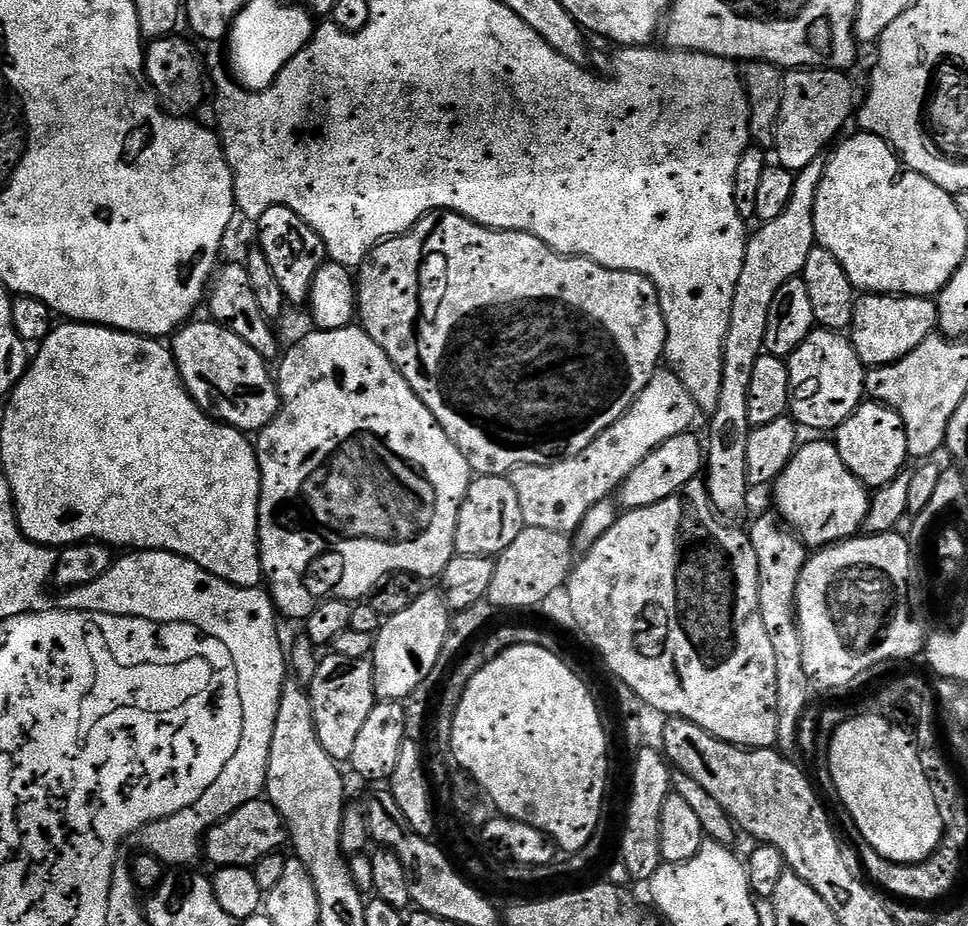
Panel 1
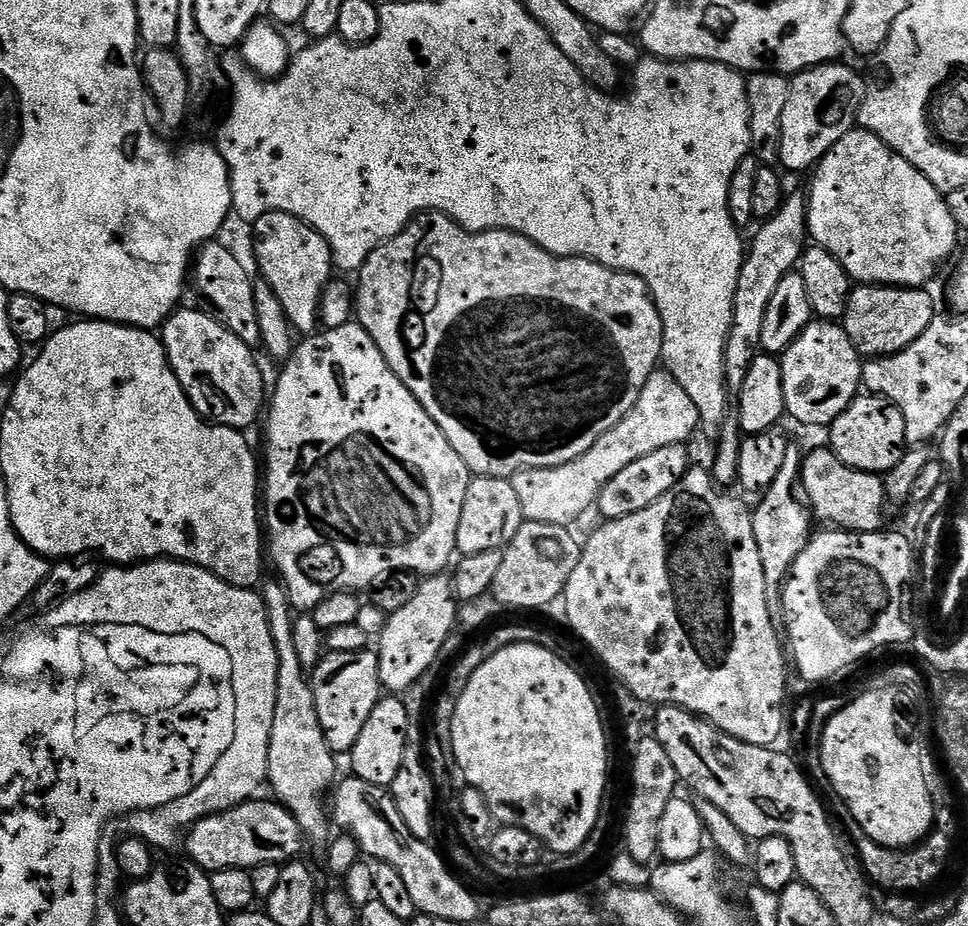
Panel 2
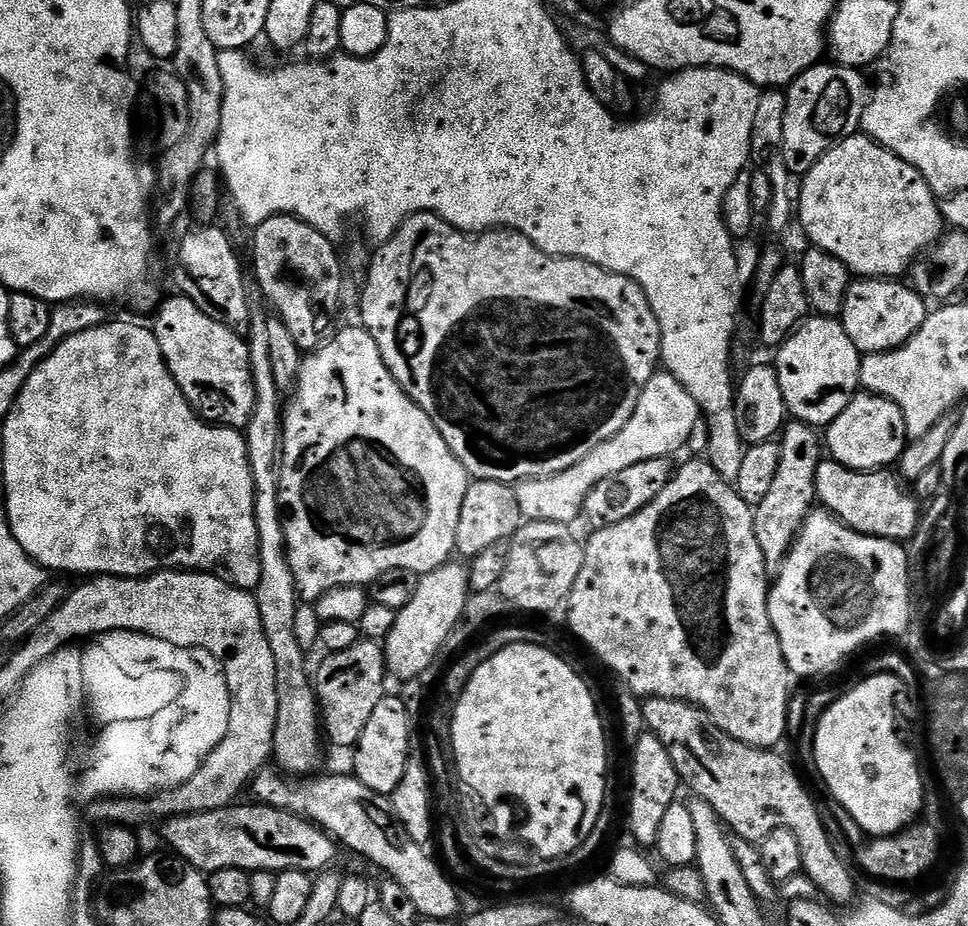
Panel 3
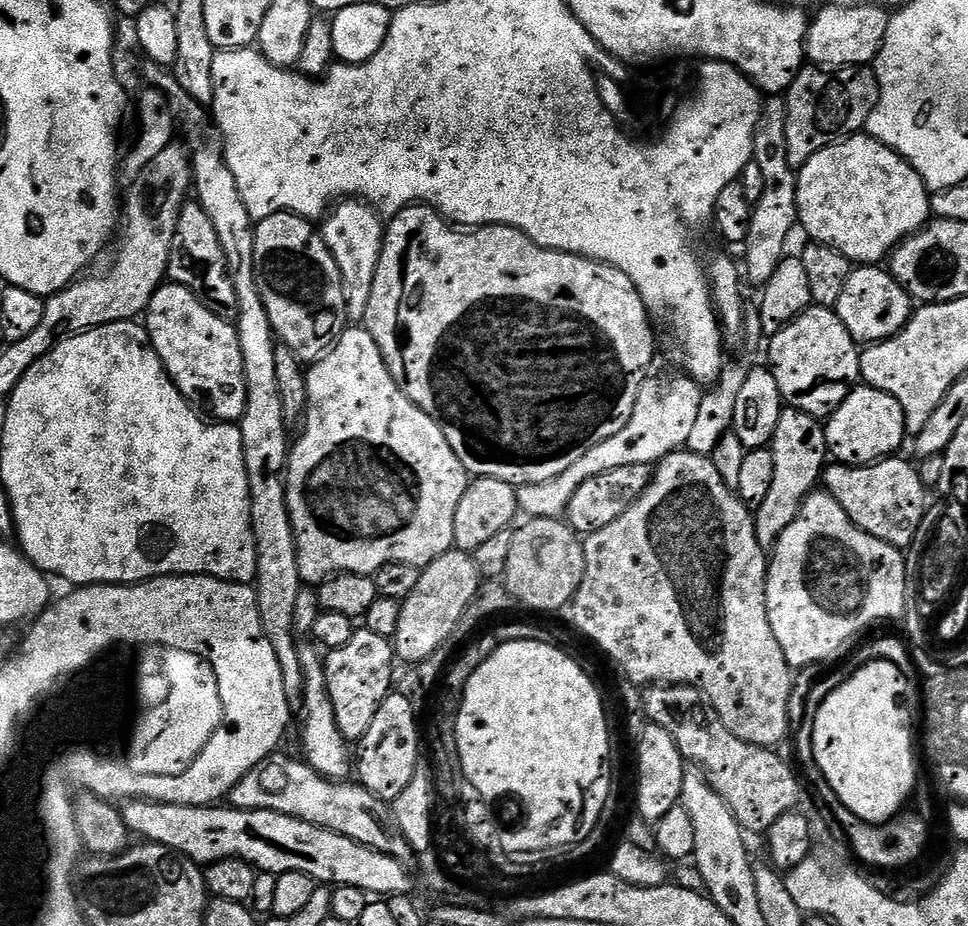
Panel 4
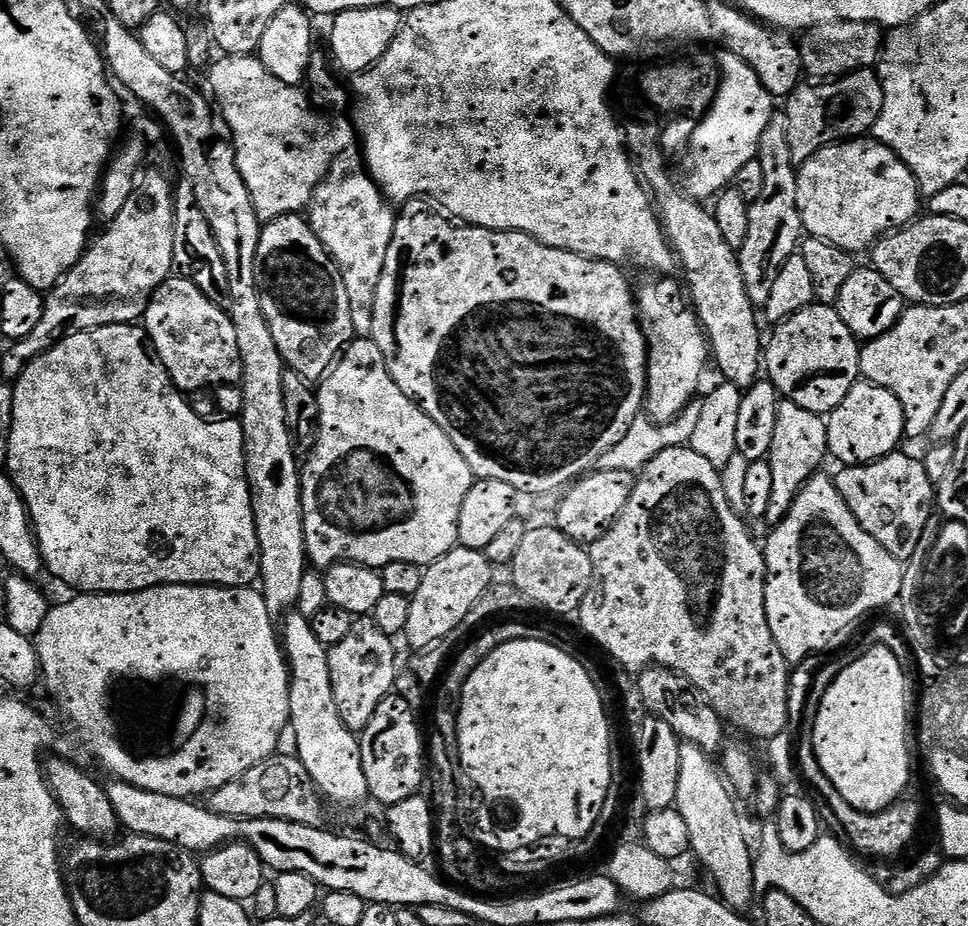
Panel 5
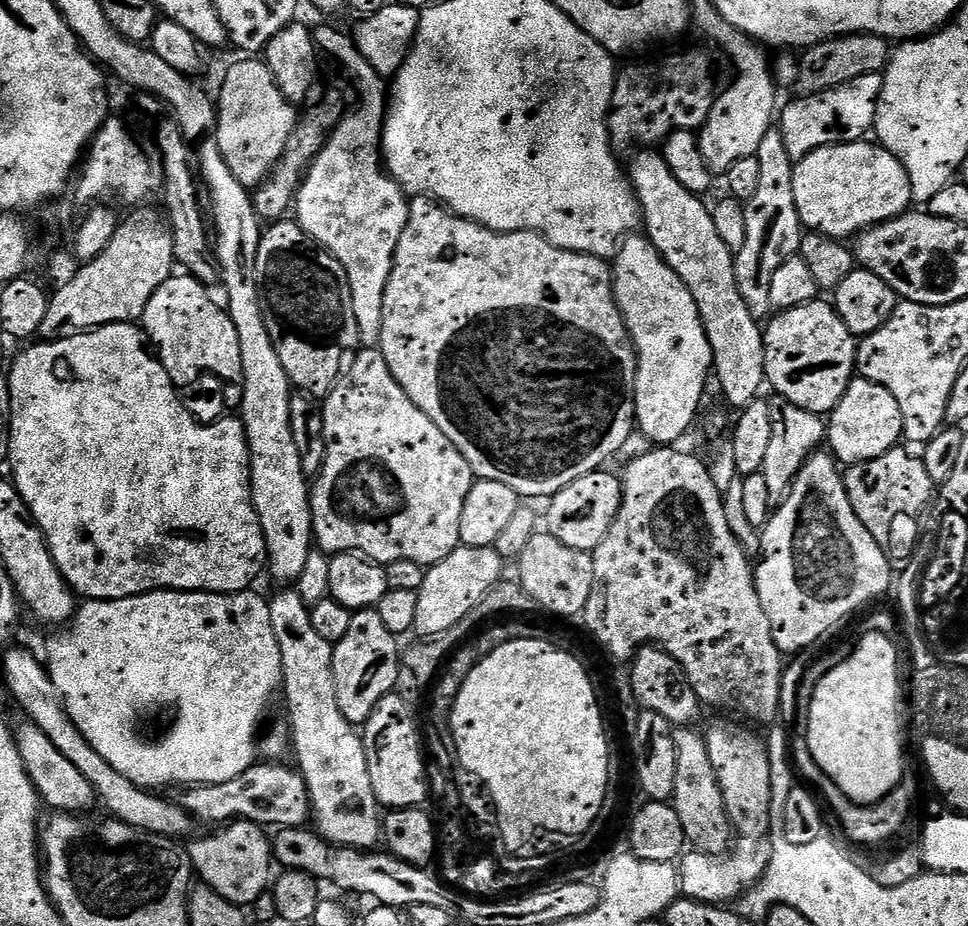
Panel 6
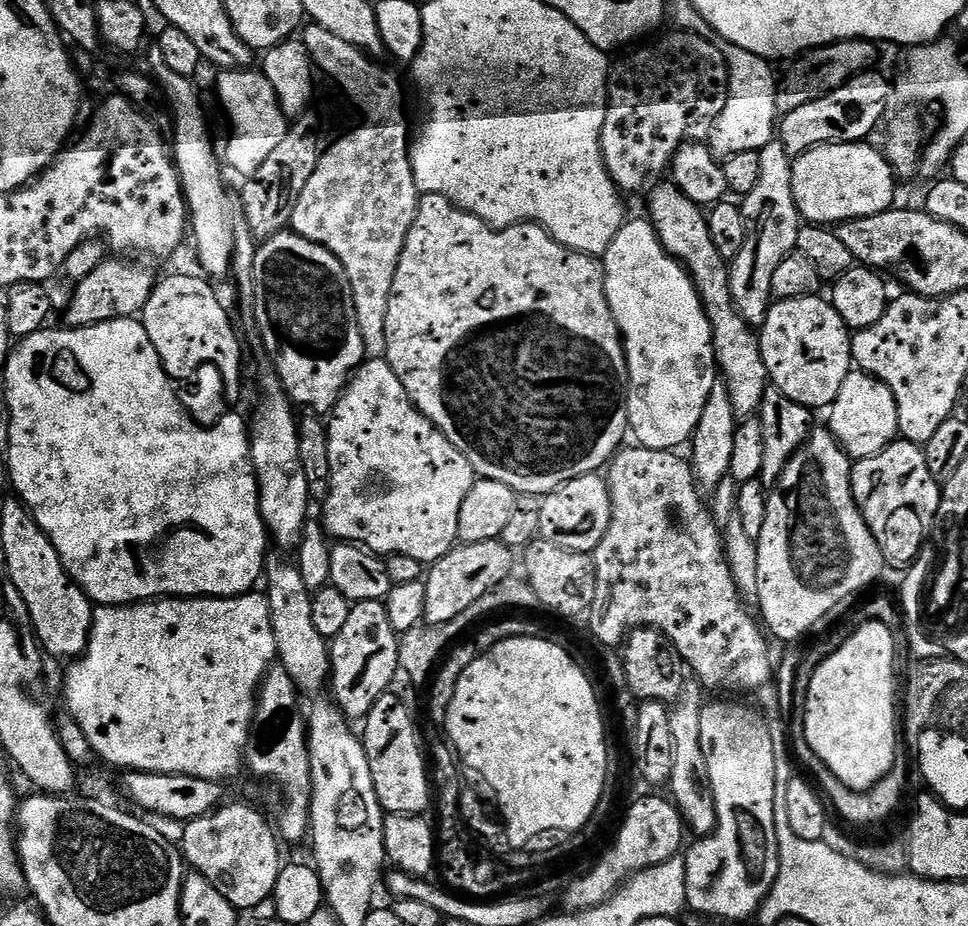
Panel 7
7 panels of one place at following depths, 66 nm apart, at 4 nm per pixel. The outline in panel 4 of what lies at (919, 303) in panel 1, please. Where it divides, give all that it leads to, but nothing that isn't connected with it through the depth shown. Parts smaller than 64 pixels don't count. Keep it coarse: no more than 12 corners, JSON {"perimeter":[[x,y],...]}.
{"perimeter":[[880,266],[853,267],[834,309],[860,346],[897,336],[911,294]]}

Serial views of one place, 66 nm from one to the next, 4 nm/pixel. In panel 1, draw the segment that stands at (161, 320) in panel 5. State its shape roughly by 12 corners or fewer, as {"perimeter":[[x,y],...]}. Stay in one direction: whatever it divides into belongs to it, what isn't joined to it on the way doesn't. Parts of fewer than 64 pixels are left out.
{"perimeter":[[221,324],[170,340],[213,420],[259,434],[280,409],[269,361]]}

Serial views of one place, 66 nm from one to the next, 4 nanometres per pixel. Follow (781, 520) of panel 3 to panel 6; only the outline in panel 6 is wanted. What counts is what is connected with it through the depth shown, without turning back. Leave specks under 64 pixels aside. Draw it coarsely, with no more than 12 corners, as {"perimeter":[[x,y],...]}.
{"perimeter":[[773,395],[760,472],[777,505],[825,443],[826,420]]}

